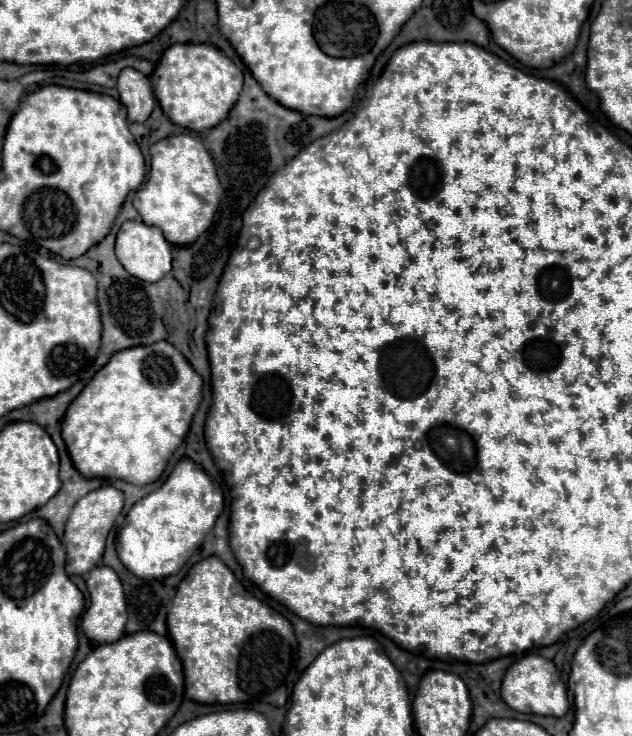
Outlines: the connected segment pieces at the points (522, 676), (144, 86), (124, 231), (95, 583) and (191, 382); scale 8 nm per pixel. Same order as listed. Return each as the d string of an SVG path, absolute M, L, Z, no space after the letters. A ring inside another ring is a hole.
M527 654L515 662L503 678L501 686L503 700L517 712L523 714L541 714L541 716L565 716L569 710L567 688L557 674L557 668L551 660L545 660L539 654Z
M133 68L121 70L117 90L121 102L127 108L129 122L145 122L151 116L155 106L155 96L151 90L151 82L145 74Z
M129 220L121 224L115 242L115 254L123 268L143 282L157 282L171 270L171 244L163 238L159 228L147 226L141 220Z
M97 566L89 572L87 590L91 592L89 608L85 610L85 614L81 618L81 630L85 632L87 638L91 638L93 642L99 642L99 644L119 640L125 634L125 624L127 624L127 604L125 604L125 594L123 594L119 576L109 566Z
M165 340L117 352L71 402L62 420L62 438L73 466L83 478L121 478L131 484L155 482L189 430L191 418L203 398L201 386L201 376L185 356Z

